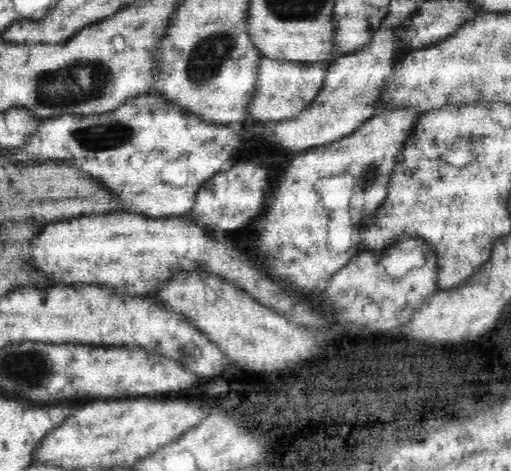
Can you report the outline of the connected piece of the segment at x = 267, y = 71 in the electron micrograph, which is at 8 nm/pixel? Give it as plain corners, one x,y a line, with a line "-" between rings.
263,57
260,59
260,65
258,65
258,79
256,79
252,101
248,105
248,112
259,123
286,121
290,117
296,117
298,113
306,111
312,105
312,101
318,97
318,93
322,91
326,73
326,64
320,61
310,63

